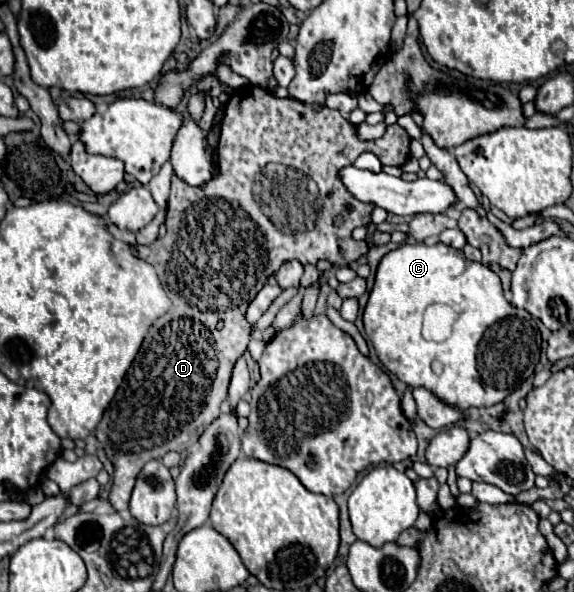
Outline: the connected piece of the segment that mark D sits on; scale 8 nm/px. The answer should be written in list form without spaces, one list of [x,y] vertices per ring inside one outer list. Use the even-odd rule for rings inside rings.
[[[247,84],[231,94],[225,106],[217,146],[219,176],[213,176],[203,188],[187,186],[173,176],[165,220],[167,234],[149,246],[137,246],[139,258],[157,270],[173,308],[169,308],[169,312],[157,318],[149,328],[139,354],[115,394],[117,402],[105,410],[95,432],[115,466],[109,502],[117,512],[129,506],[137,474],[149,460],[163,458],[163,454],[171,450],[189,450],[201,438],[203,430],[219,416],[219,406],[227,398],[233,362],[247,350],[251,338],[251,324],[245,320],[245,306],[253,300],[253,294],[265,286],[267,278],[287,260],[299,260],[301,264],[329,260],[331,264],[347,266],[367,254],[369,244],[365,240],[353,240],[351,232],[357,226],[371,222],[375,204],[359,202],[341,184],[339,170],[351,166],[363,150],[373,152],[383,166],[401,168],[411,156],[409,142],[409,134],[399,124],[387,126],[385,134],[377,140],[359,140],[357,126],[345,120],[339,110],[331,110],[317,102],[305,104],[295,98],[277,98],[261,86]],[[219,200],[241,208],[243,212],[219,212]],[[345,204],[351,204],[353,212],[345,212]],[[261,210],[273,224],[261,224]],[[335,216],[341,216],[339,226],[333,222]],[[217,320],[225,322],[221,332],[215,330]],[[195,326],[199,326],[203,334],[209,334],[209,346],[195,346]]]

